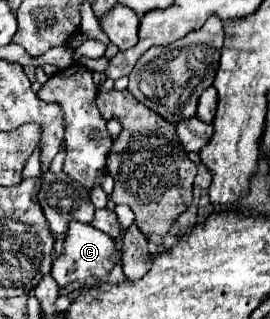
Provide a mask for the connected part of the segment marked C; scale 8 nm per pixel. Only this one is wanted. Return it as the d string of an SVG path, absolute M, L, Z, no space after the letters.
M72 221L68 231L66 231L66 239L64 239L64 251L60 257L54 259L54 265L52 265L52 277L56 279L56 283L60 287L72 283L72 281L86 281L90 275L96 275L96 277L106 277L112 269L112 263L110 263L110 257L114 255L114 251L118 251L114 247L114 241L112 237L108 237L106 233L98 231L96 227L92 225L86 225L86 223L76 223Z

